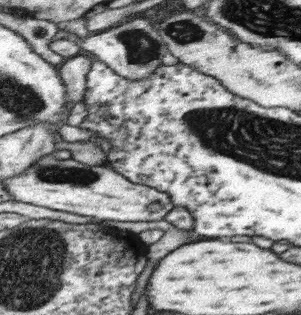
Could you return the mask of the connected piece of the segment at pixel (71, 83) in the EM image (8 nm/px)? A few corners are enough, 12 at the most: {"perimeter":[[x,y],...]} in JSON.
{"perimeter":[[74,56],[61,63],[67,88],[65,109],[83,101],[92,56]]}

